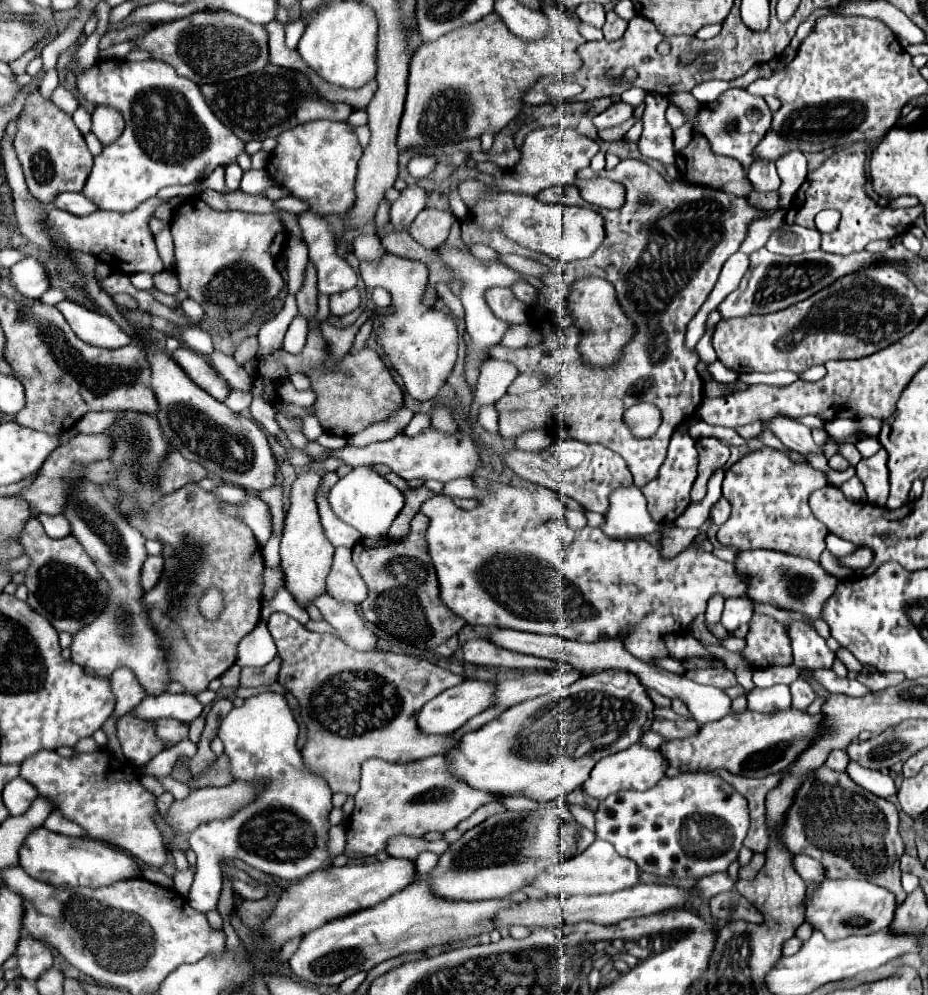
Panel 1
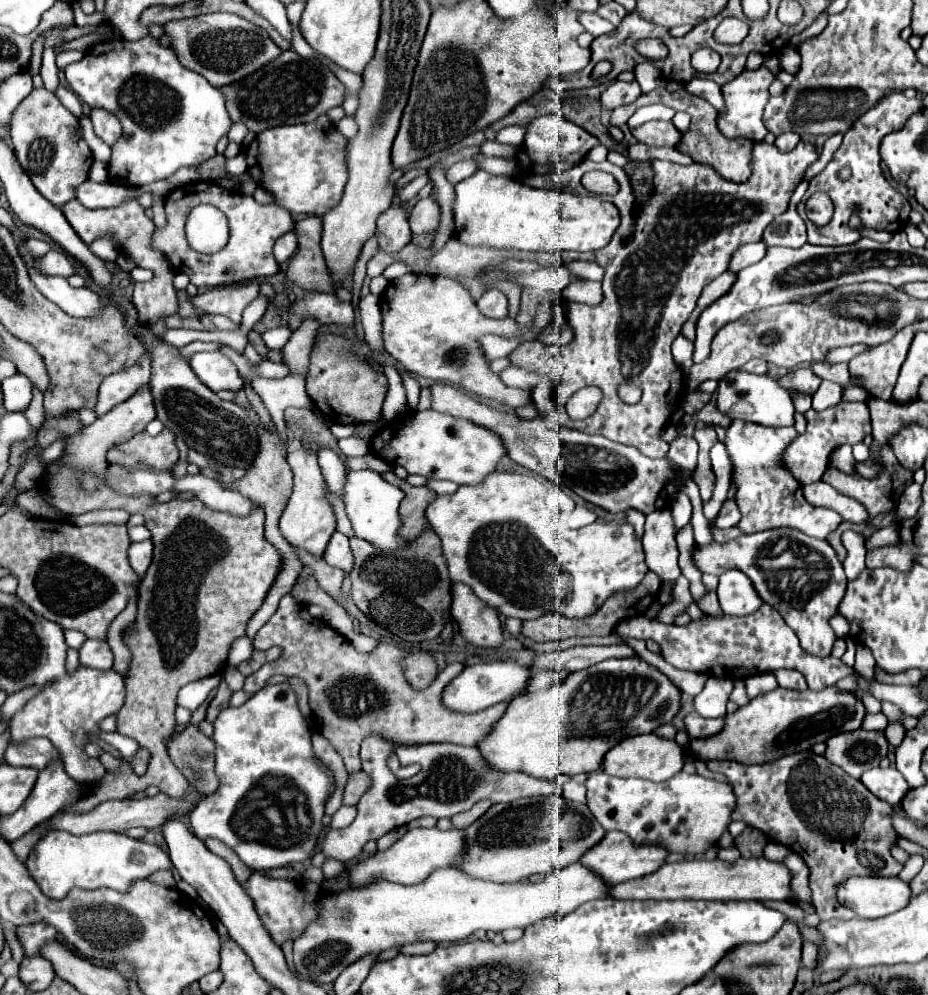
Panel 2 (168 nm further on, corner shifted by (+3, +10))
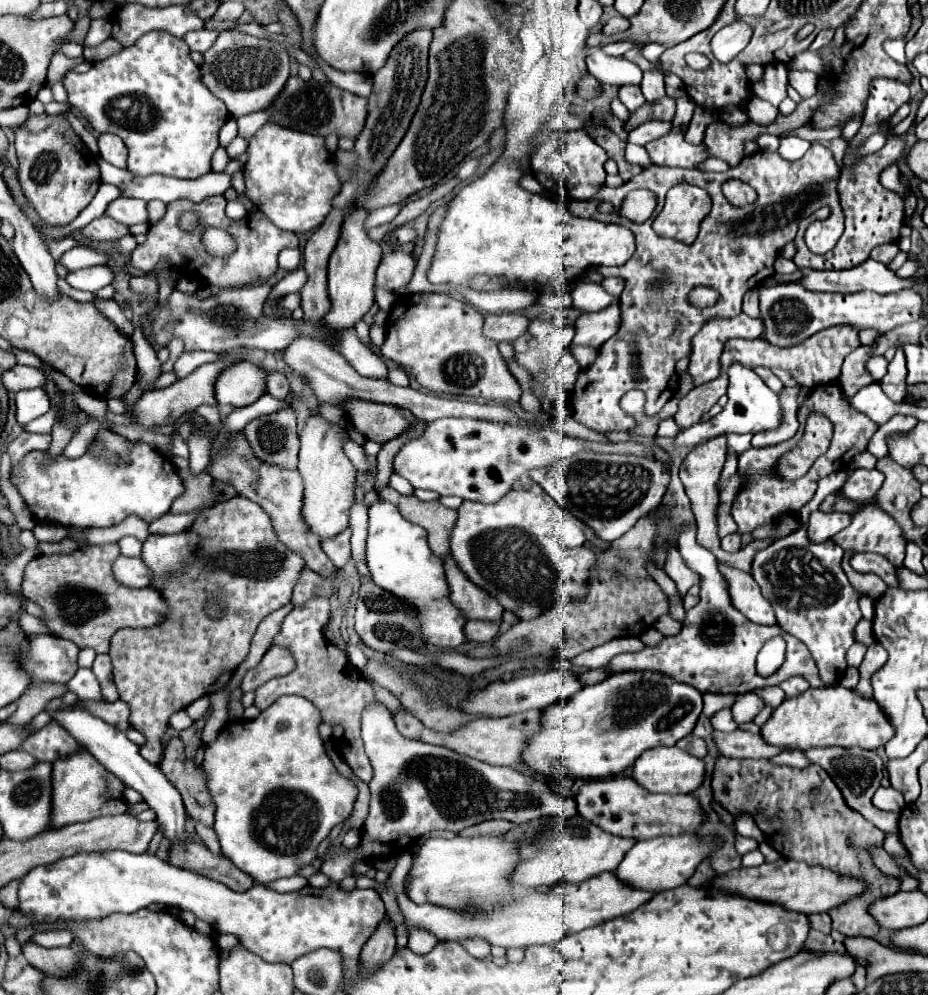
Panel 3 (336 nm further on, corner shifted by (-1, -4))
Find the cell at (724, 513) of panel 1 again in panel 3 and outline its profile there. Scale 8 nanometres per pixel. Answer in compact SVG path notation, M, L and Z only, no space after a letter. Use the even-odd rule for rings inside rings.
M738 531L732 533L732 535L726 535L726 537L722 539L722 549L724 549L724 551L732 551L732 553L734 553L734 551L740 551L740 547L742 547L742 545L740 545L740 537L742 537L742 535L740 535Z

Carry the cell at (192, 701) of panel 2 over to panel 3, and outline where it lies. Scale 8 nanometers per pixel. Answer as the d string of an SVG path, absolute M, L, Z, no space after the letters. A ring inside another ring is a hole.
M204 695L204 697L196 699L192 705L188 705L188 707L186 707L186 713L188 713L188 717L190 717L192 721L196 721L196 719L200 719L200 717L208 711L208 707L210 707L210 697Z

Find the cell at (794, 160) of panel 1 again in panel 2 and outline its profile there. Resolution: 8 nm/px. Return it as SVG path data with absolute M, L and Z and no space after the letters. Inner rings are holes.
M788 131L788 133L782 133L776 137L776 147L780 147L782 151L790 151L798 145L798 141L800 141L800 135Z

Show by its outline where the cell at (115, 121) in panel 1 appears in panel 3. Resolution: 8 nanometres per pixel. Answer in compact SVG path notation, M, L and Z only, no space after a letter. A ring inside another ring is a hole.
M102 133L98 137L98 149L100 149L100 157L104 157L108 163L116 165L116 167L126 167L126 157L128 151L124 147L124 141L112 133Z

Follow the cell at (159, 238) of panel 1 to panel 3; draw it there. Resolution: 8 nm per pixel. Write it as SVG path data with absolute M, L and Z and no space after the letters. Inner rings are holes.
M150 201L148 203L148 219L152 223L158 223L166 213L166 203L160 203L160 201Z

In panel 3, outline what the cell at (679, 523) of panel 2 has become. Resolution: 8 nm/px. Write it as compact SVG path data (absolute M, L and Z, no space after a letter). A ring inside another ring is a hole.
M692 525L692 527L686 527L678 539L678 549L684 555L684 561L688 563L688 567L696 569L698 575L702 577L700 603L686 613L684 629L680 631L680 635L664 637L664 641L658 647L644 649L640 653L620 653L620 655L612 657L608 661L608 665L604 665L604 669L610 675L620 673L620 671L664 673L664 675L670 675L678 683L696 687L702 693L732 691L730 695L742 695L742 693L764 689L770 685L780 685L782 681L786 681L794 675L804 677L810 683L810 687L828 687L818 677L816 663L808 655L808 649L804 647L804 643L800 643L798 639L792 639L792 635L784 635L784 631L780 631L778 625L764 627L764 625L756 625L756 623L744 619L744 615L740 615L732 607L732 603L728 603L728 591L724 591L724 579L718 571L718 561L708 549L698 545L696 533L698 533L698 527ZM774 635L782 635L788 643L786 645L786 663L780 665L780 669L776 673L772 673L770 677L760 677L756 673L756 655L764 647L764 643L768 639L772 639Z

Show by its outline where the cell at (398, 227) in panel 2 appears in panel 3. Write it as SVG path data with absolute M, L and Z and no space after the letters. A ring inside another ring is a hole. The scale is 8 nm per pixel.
M390 251L382 257L382 261L378 265L376 283L386 287L388 291L394 291L410 281L414 267L416 267L416 261L414 261L412 253Z

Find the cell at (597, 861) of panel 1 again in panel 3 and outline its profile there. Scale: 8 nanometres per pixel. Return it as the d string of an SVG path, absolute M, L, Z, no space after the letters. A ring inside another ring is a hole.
M676 835L676 837L656 837L648 841L638 841L620 861L620 865L612 871L624 885L632 889L644 889L644 891L666 891L684 885L700 861L716 847L716 841L712 843L700 843L696 835Z

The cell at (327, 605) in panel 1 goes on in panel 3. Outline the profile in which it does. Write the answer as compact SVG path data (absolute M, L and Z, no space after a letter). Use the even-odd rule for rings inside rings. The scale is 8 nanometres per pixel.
M240 433L236 437L232 437L232 447L228 447L228 451L224 451L224 455L220 455L220 459L214 459L208 465L208 473L222 483L230 483L238 495L258 503L272 519L274 531L278 535L278 539L296 555L300 555L306 563L308 569L316 571L318 575L330 579L336 577L336 567L330 563L328 555L324 555L320 541L316 539L316 535L312 535L308 531L308 527L304 527L304 523L300 523L300 499L302 499L302 479L298 471L284 471L280 467L274 465L266 465L262 461L258 461L252 455L252 449L246 441L246 437Z

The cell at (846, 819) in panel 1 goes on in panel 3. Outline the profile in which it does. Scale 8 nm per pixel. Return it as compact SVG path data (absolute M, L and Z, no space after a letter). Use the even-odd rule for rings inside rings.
M716 757L712 773L714 799L720 801L734 817L750 813L764 839L786 859L804 861L808 865L820 865L838 875L854 875L868 883L868 889L830 909L832 929L846 937L874 937L880 927L874 919L866 919L868 899L894 895L900 889L900 879L884 875L872 861L870 847L882 847L886 833L874 827L864 815L850 809L820 765L806 769L794 769L786 765L774 765L770 759L728 759Z

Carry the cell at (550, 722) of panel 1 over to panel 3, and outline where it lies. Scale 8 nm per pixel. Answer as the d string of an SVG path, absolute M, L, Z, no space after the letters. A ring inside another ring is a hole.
M650 671L616 673L596 685L582 687L574 697L566 701L548 705L540 717L540 731L536 731L528 739L528 743L524 743L520 763L530 767L534 773L554 779L564 777L570 781L576 779L590 781L590 779L616 777L624 773L628 767L632 767L636 755L640 755L642 751L658 745L672 747L678 739L686 737L694 729L700 713L702 713L702 693L696 691L694 687L676 683L668 675L650 673Z

